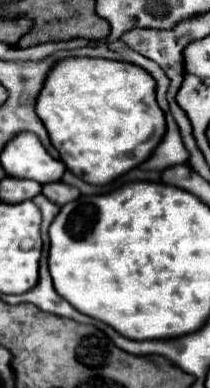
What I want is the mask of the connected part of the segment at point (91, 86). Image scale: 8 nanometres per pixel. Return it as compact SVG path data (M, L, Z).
M64 58L54 64L34 104L38 118L44 122L52 146L60 152L60 160L70 172L88 184L108 184L124 172L144 162L162 140L166 122L156 104L156 82L140 66L106 58Z

